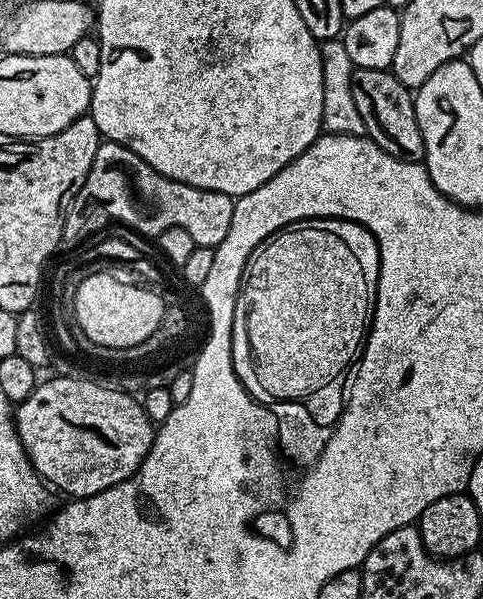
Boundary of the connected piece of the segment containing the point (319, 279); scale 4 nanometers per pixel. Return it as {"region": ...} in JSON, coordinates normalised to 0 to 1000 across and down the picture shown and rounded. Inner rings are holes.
{"region":[[[667,369],[667,376],[642,376],[642,382],[617,382],[617,389],[592,389],[592,396],[576,396],[576,402],[559,402],[551,416],[534,416],[526,422],[526,436],[518,436],[518,456],[509,456],[509,482],[501,482],[501,503],[493,503],[493,536],[487,546],[487,603],[503,636],[528,651],[534,663],[584,663],[605,659],[605,649],[638,649],[646,643],[650,626],[679,626],[679,639],[663,643],[671,656],[658,663],[654,679],[675,679],[675,663],[700,663],[700,646],[708,636],[708,616],[725,606],[739,588],[741,569],[747,568],[749,543],[758,543],[758,523],[766,523],[766,489],[774,489],[774,409],[766,409],[766,396],[749,389],[749,382],[733,382],[733,376],[692,376],[692,369]]]}

